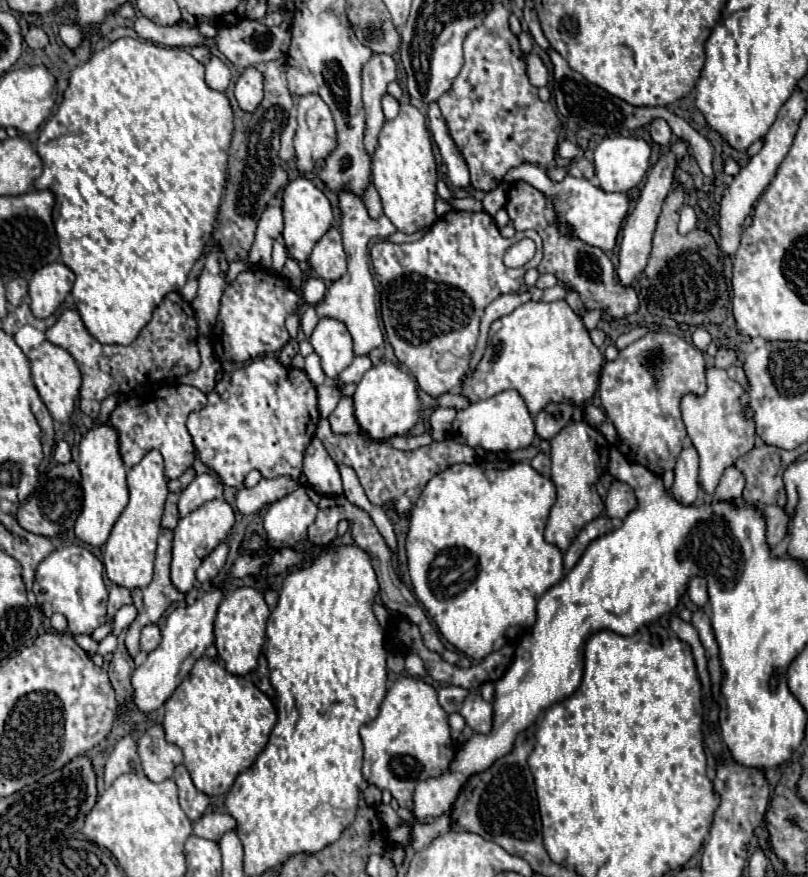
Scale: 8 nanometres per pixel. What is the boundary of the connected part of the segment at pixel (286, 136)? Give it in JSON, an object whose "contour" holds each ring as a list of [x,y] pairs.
{"contour":[[[290,117],[286,123],[286,129],[282,133],[282,149],[280,149],[280,159],[282,161],[290,161],[294,159],[294,147],[292,147],[292,137],[296,131],[296,119]]]}

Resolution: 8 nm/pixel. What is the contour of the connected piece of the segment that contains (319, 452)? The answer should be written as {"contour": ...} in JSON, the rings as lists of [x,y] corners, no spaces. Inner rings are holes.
{"contour":[[[314,437],[304,455],[304,475],[308,485],[320,495],[342,495],[340,471],[332,457],[326,453],[324,445]]]}

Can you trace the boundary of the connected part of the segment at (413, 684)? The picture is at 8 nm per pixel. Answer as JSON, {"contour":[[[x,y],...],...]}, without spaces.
{"contour":[[[400,677],[386,693],[386,699],[380,705],[380,713],[374,721],[362,727],[360,731],[364,741],[364,779],[370,785],[376,785],[380,791],[390,791],[400,807],[412,807],[412,795],[418,783],[442,775],[456,757],[458,747],[450,737],[448,713],[438,703],[438,691],[422,679]]]}

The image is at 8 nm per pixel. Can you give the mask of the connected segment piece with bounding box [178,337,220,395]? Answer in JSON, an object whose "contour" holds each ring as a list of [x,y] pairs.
{"contour":[[[206,337],[198,339],[198,347],[200,347],[200,355],[202,355],[202,365],[200,369],[188,373],[188,375],[178,378],[178,382],[182,384],[198,387],[202,393],[210,393],[216,385],[216,371],[220,369],[218,359],[212,353],[212,343]]]}

